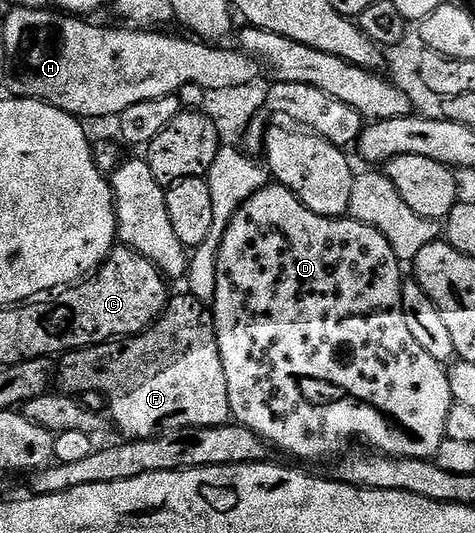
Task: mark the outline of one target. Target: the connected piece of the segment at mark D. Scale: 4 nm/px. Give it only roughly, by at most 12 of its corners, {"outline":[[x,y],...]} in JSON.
{"outline":[[260,188],[219,242],[231,417],[436,458],[393,245]]}

